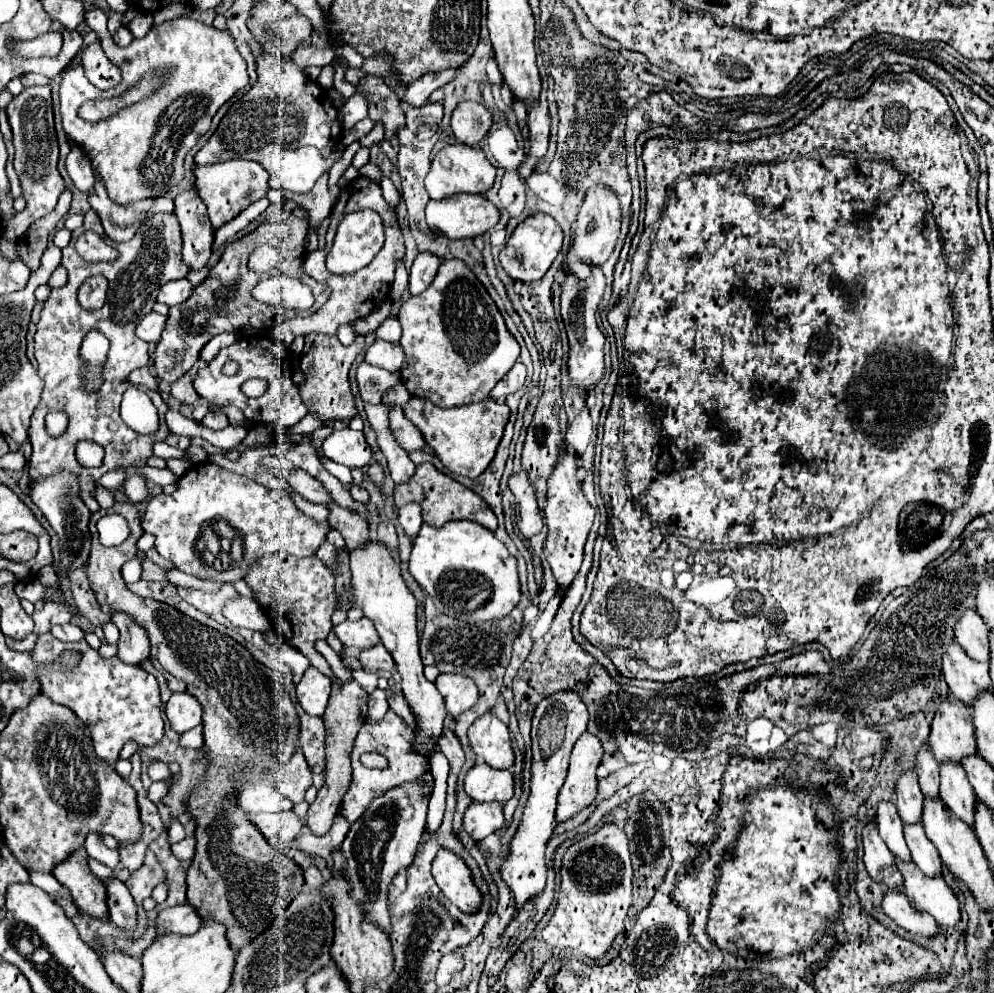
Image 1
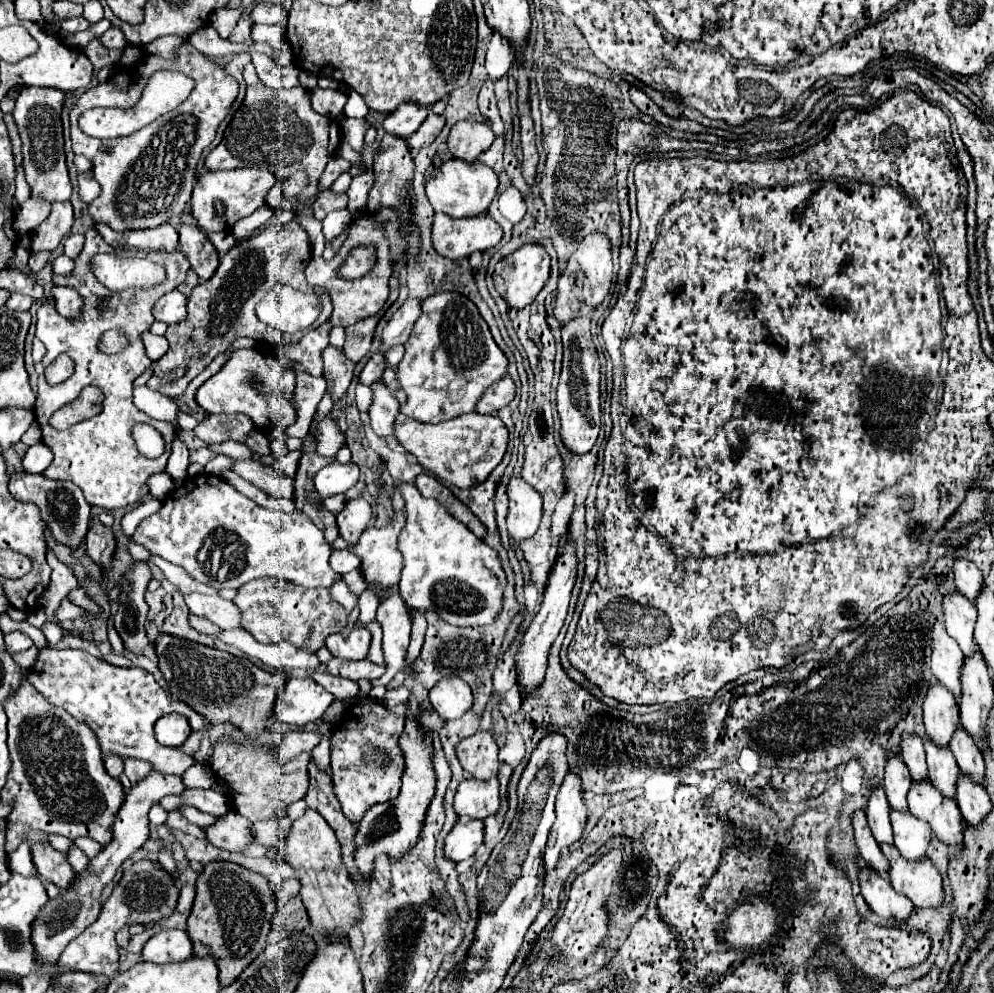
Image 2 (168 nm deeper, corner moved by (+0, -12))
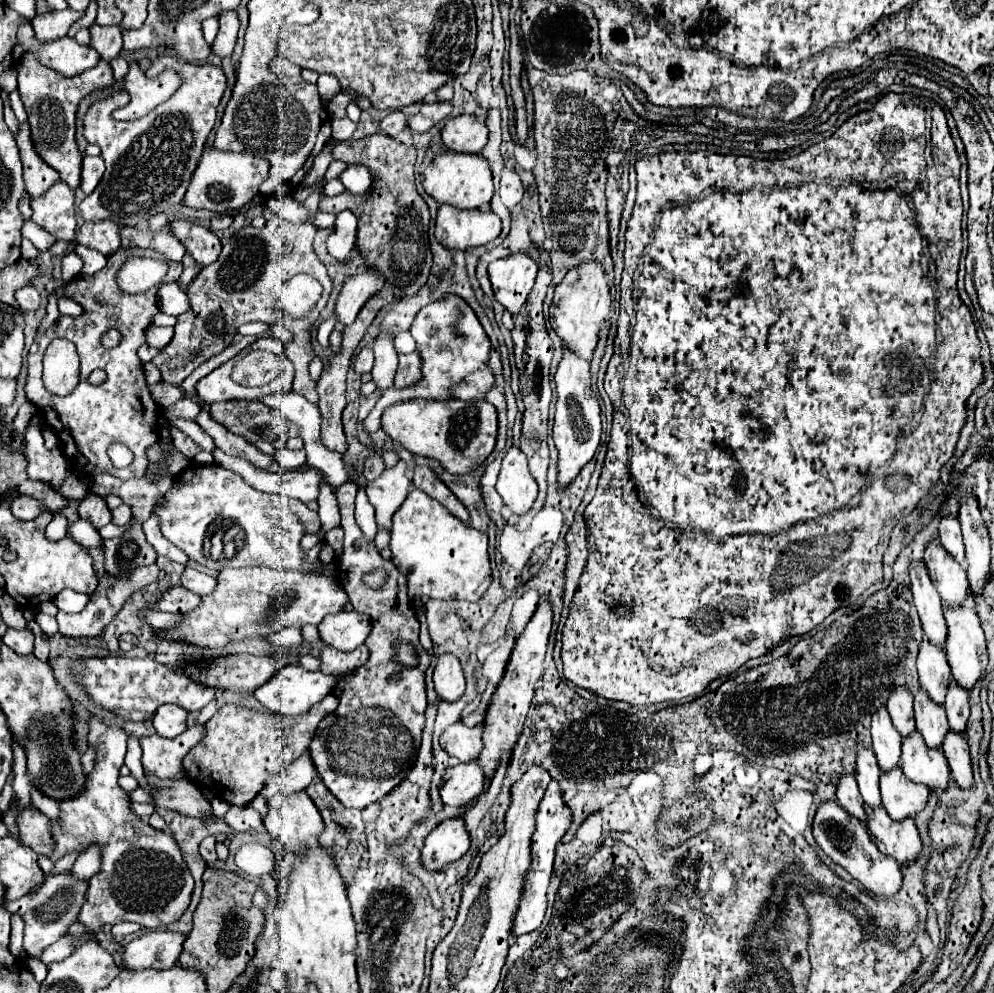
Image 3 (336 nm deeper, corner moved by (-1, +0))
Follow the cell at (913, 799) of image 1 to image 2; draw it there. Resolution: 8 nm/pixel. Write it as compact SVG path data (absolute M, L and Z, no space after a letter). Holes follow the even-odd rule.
M890 756L888 764L886 764L886 774L884 774L884 790L888 796L888 802L894 810L898 812L908 812L908 790L912 786L910 780L910 772L906 768L906 764L902 760L898 760L896 756Z

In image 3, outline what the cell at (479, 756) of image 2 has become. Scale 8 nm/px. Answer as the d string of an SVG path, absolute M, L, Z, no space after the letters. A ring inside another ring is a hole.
M455 722L441 734L439 744L457 762L471 762L479 756L481 748L483 748L481 734L483 734L481 726L469 728L461 722Z

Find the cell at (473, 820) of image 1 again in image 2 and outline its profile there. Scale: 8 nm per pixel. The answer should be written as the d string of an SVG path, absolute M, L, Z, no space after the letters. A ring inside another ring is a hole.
M460 818L444 840L444 854L446 858L460 862L474 856L482 844L484 844L484 820Z

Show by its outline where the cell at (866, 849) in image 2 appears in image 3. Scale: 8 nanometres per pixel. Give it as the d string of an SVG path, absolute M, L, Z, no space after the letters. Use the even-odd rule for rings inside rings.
M843 774L839 778L835 796L837 796L837 802L839 802L841 808L847 808L847 812L851 812L853 816L859 816L859 820L863 820L863 824L865 824L863 798L859 796L859 788L855 784L855 776L853 774Z

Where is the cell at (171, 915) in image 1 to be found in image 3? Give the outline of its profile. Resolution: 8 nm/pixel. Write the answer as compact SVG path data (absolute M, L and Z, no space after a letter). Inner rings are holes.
M147 932L123 948L119 968L131 972L141 972L147 968L173 968L179 960L185 938L187 936L175 932Z

